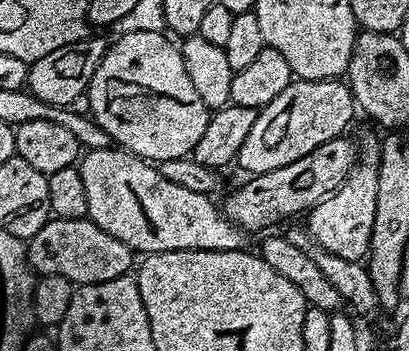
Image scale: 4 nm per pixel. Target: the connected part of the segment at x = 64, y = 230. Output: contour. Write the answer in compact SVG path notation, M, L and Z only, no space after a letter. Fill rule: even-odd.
M88 216L79 219L53 217L43 227L39 227L39 231L35 231L33 237L28 238L27 256L33 273L42 277L63 275L63 279L73 282L77 287L91 283L107 283L107 279L119 279L126 276L135 265L135 254L127 247L127 243L119 243L115 235L107 235L107 231L103 231L103 227L89 220Z

